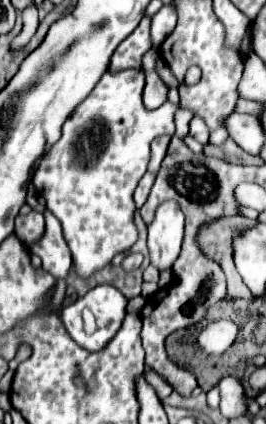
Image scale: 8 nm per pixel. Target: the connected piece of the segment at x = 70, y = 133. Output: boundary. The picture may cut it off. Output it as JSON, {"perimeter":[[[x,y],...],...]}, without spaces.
{"perimeter":[[[123,69],[119,73],[107,71],[99,81],[97,89],[91,91],[91,95],[79,107],[75,107],[71,117],[65,121],[61,139],[43,157],[33,175],[33,185],[37,193],[45,199],[47,209],[63,225],[63,235],[71,249],[73,263],[83,279],[91,277],[97,269],[109,265],[117,253],[129,249],[137,241],[137,229],[133,223],[135,215],[133,191],[143,173],[147,171],[147,163],[151,157],[149,145],[155,137],[163,133],[167,135],[175,133],[173,115],[177,107],[173,103],[165,103],[155,111],[145,111],[145,105],[141,101],[143,85],[145,75],[141,69]]]}

